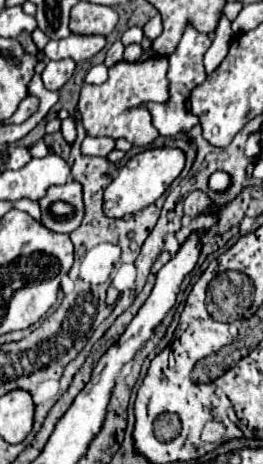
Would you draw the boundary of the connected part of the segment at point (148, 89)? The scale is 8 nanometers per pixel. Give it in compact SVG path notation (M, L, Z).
M151 56L143 62L117 62L109 68L107 82L95 86L85 84L79 96L79 112L83 126L89 136L107 136L107 138L127 138L133 146L149 146L159 132L151 124L151 114L143 108L143 102L167 102L169 82L167 82L167 56Z

